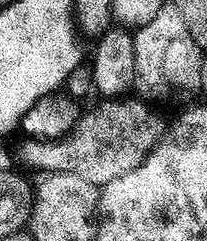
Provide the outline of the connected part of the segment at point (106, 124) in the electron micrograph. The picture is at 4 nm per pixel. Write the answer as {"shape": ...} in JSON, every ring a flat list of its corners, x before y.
{"shape":[[123,96,100,100,97,106,92,106,81,113,74,128,70,132,56,139,38,139,31,136,25,137,16,152,16,160,26,168,40,171,40,174,49,173,76,173,80,174,83,179,90,180,95,186,103,188,107,182,114,180,118,176,124,176,159,144,160,139,164,136,166,122,163,122,154,111,151,110,147,101,141,100,136,96]]}

